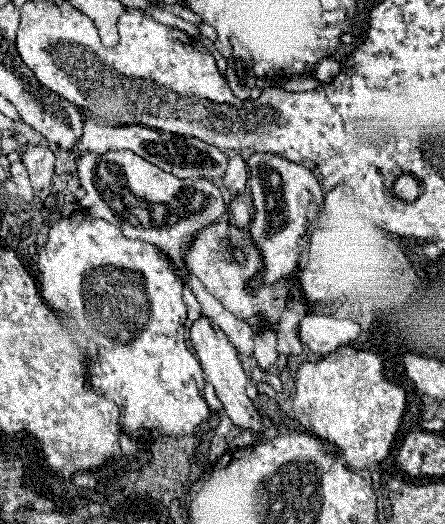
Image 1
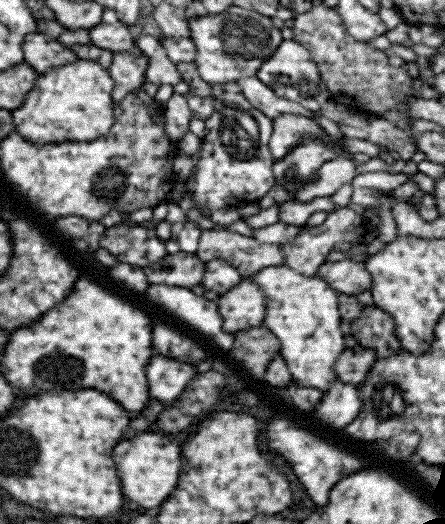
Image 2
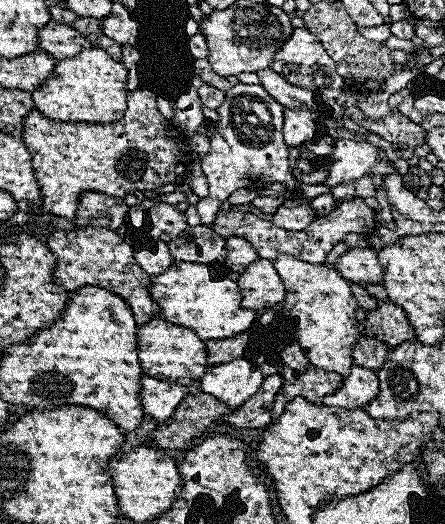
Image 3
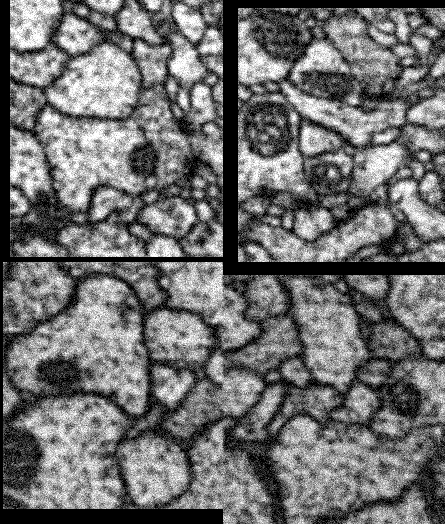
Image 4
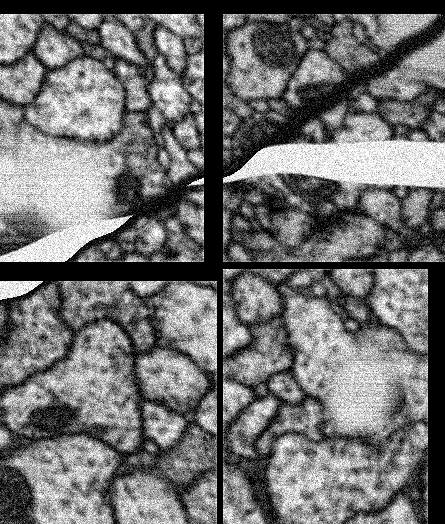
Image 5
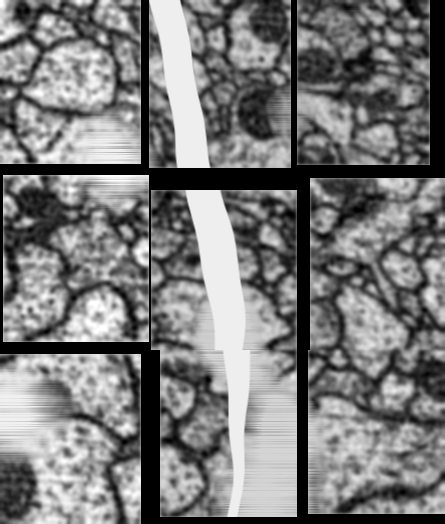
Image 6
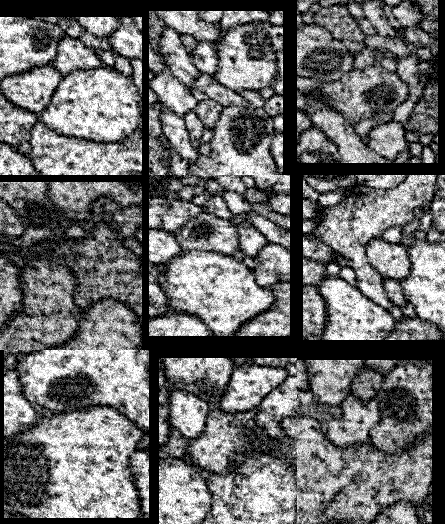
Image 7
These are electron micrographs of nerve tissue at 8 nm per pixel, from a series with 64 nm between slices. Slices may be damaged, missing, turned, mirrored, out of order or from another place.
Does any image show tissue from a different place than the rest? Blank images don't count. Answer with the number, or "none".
1

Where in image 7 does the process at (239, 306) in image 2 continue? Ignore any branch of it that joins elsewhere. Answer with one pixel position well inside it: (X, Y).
(275, 263)

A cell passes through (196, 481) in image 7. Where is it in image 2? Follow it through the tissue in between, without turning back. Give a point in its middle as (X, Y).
(149, 467)

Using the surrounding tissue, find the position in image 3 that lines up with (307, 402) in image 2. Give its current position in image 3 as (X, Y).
(324, 380)

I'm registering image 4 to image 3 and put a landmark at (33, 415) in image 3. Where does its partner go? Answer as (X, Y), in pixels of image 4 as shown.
(36, 400)

